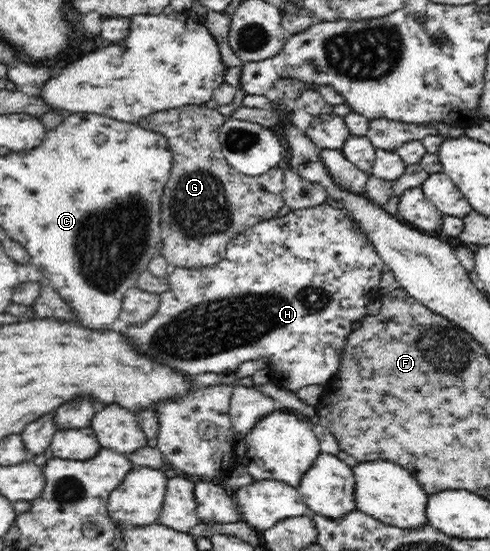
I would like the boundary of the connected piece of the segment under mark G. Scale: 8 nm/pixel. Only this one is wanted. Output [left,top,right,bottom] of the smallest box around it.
[138,105,284,268]

